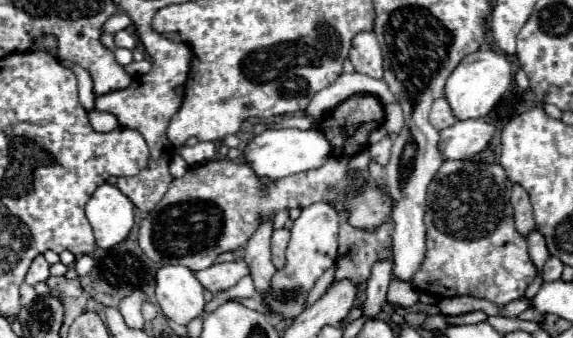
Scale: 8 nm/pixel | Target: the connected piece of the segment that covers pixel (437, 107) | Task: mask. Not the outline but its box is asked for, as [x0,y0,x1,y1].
[429,97,457,131]

